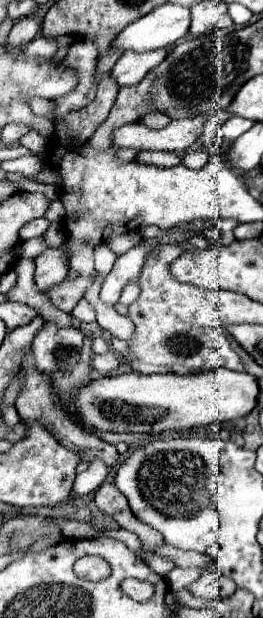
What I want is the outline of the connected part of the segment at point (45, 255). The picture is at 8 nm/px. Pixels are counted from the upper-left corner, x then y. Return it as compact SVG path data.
M48 248L36 258L36 286L38 290L50 290L52 286L64 282L68 276L66 252L58 248Z

